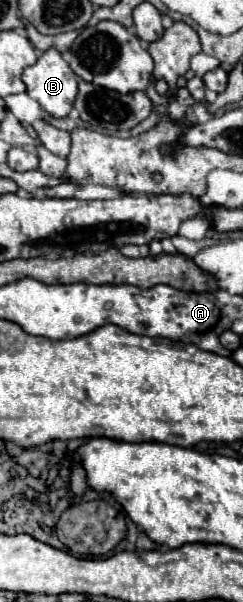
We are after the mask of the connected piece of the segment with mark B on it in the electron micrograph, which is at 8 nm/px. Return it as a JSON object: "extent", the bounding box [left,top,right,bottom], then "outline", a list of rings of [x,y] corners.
{"extent":[22,49,78,117],"outline":[[[48,49],[22,73],[26,93],[52,117],[66,117],[78,93],[78,75],[56,49]]]}

